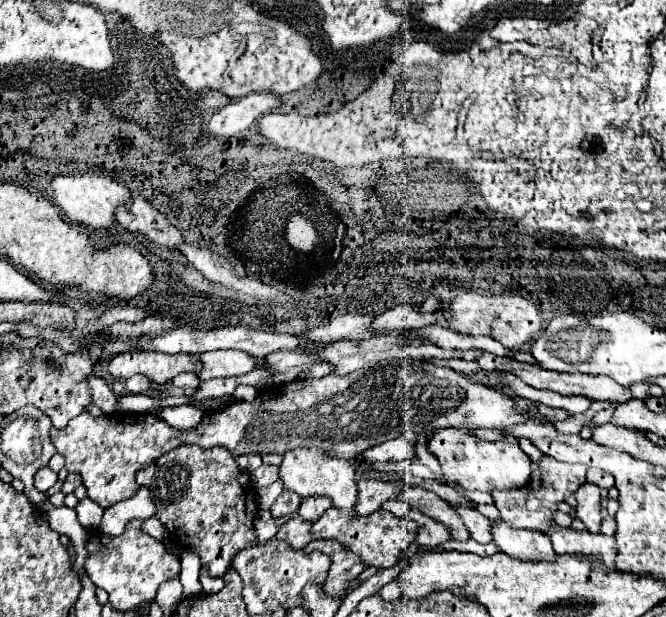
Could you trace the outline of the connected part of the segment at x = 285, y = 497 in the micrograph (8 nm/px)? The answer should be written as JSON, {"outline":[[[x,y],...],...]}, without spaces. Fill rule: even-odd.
{"outline":[[[283,489],[283,493],[281,493],[281,495],[277,497],[277,501],[273,503],[271,513],[273,513],[277,519],[281,519],[281,517],[285,517],[285,515],[295,515],[297,509],[299,509],[299,505],[301,505],[301,497],[299,497],[297,493],[289,491],[289,489]]]}

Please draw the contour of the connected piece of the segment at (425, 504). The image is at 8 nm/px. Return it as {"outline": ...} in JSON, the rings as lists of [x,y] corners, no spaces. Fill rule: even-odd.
{"outline":[[[409,475],[401,477],[401,481],[405,481],[407,487],[405,487],[403,493],[397,495],[397,497],[399,497],[401,501],[405,501],[413,511],[421,511],[421,513],[425,513],[427,517],[431,517],[431,519],[435,519],[435,521],[443,521],[445,525],[451,525],[451,531],[453,531],[451,539],[453,539],[453,541],[467,541],[467,539],[471,539],[471,537],[469,537],[469,531],[465,529],[465,525],[463,525],[461,517],[457,515],[457,511],[451,509],[451,505],[445,503],[445,501],[443,501],[439,495],[435,495],[433,491],[425,491],[425,489],[417,487],[411,479],[413,479],[413,477],[409,477]]]}

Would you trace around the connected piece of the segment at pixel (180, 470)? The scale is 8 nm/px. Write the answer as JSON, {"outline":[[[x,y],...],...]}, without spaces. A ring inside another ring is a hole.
{"outline":[[[179,445],[177,449],[155,459],[143,471],[139,471],[137,483],[149,489],[151,499],[157,507],[157,519],[165,525],[169,537],[177,545],[195,549],[201,557],[201,565],[205,565],[213,577],[223,577],[225,571],[231,567],[233,557],[257,539],[253,527],[257,513],[251,513],[257,511],[255,487],[249,479],[249,473],[239,469],[231,453],[223,447],[203,449],[199,445]]]}

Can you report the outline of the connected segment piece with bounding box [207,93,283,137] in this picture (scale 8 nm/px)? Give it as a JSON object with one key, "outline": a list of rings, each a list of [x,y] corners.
{"outline":[[[251,93],[243,99],[233,99],[221,107],[209,121],[207,131],[213,137],[229,137],[249,129],[261,115],[281,109],[283,101],[275,93]]]}

